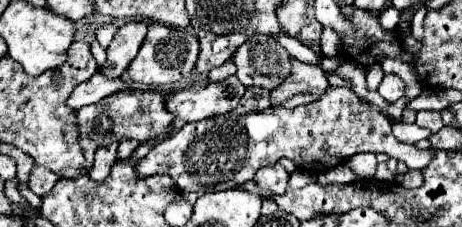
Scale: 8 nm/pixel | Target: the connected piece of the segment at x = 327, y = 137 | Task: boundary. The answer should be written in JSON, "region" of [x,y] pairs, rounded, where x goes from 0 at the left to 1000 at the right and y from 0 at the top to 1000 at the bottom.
{"region":[[[712,383],[699,427],[669,463],[652,463],[643,480],[613,480],[613,471],[582,471],[565,498],[535,498],[535,507],[465,507],[452,524],[439,524],[431,542],[405,542],[396,568],[387,568],[379,595],[357,604],[357,621],[340,630],[318,692],[310,692],[297,727],[297,780],[318,789],[327,771],[366,771],[379,815],[392,841],[422,841],[431,859],[457,850],[457,841],[491,841],[513,815],[526,815],[530,797],[543,797],[561,736],[591,727],[608,692],[630,700],[647,753],[673,753],[695,762],[712,753],[738,718],[747,718],[768,674],[838,674],[842,692],[872,709],[885,744],[920,744],[933,700],[942,692],[942,665],[911,665],[898,639],[877,639],[859,621],[846,586],[846,533],[833,498],[825,498],[816,471],[781,445],[755,383]]]}

